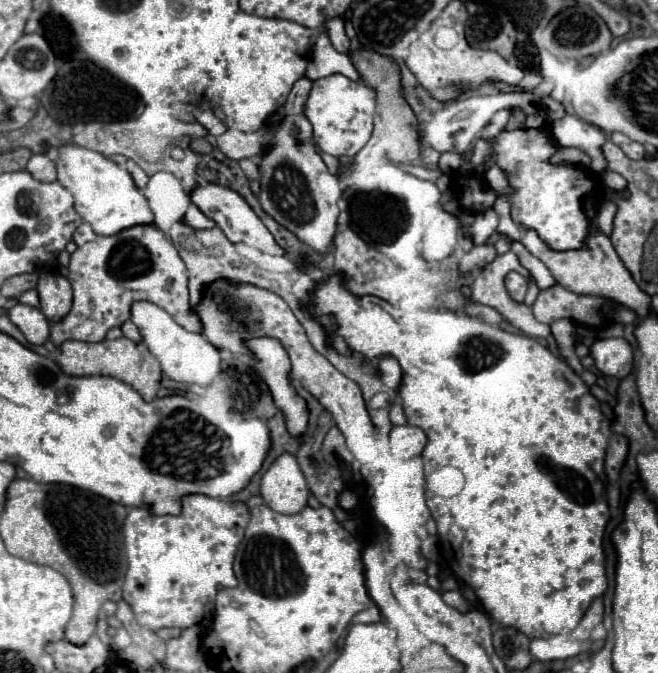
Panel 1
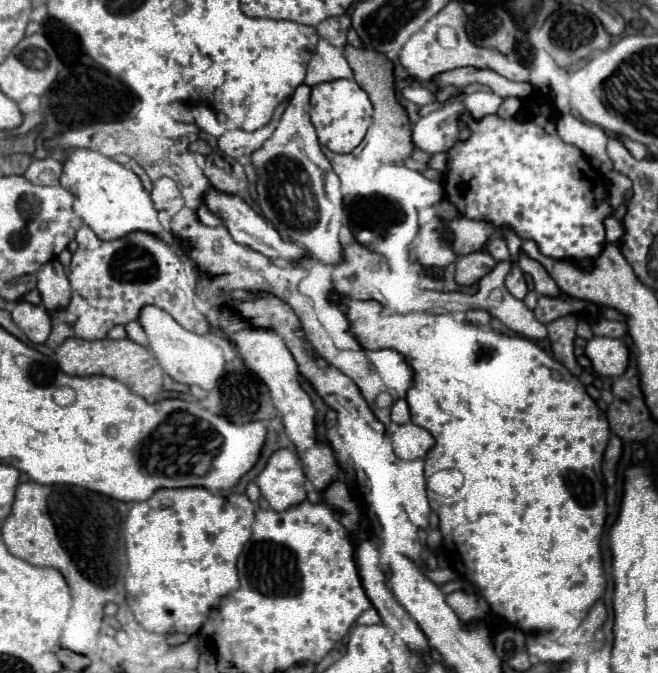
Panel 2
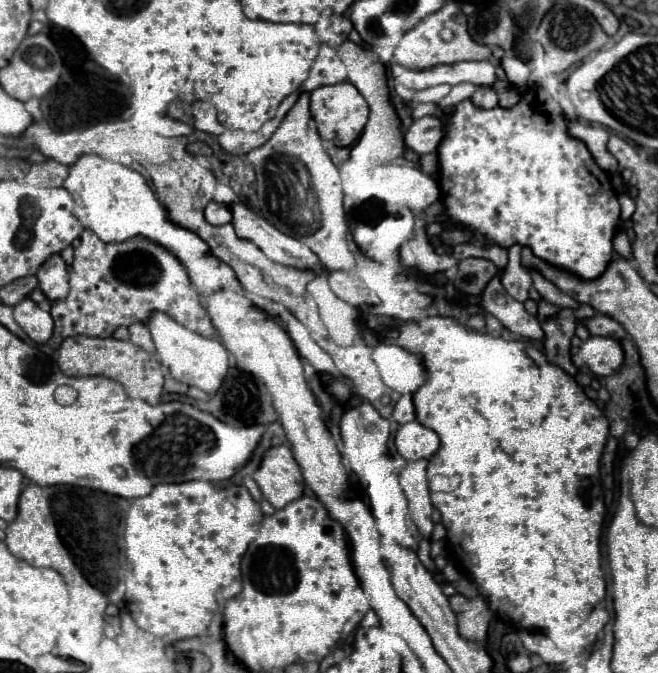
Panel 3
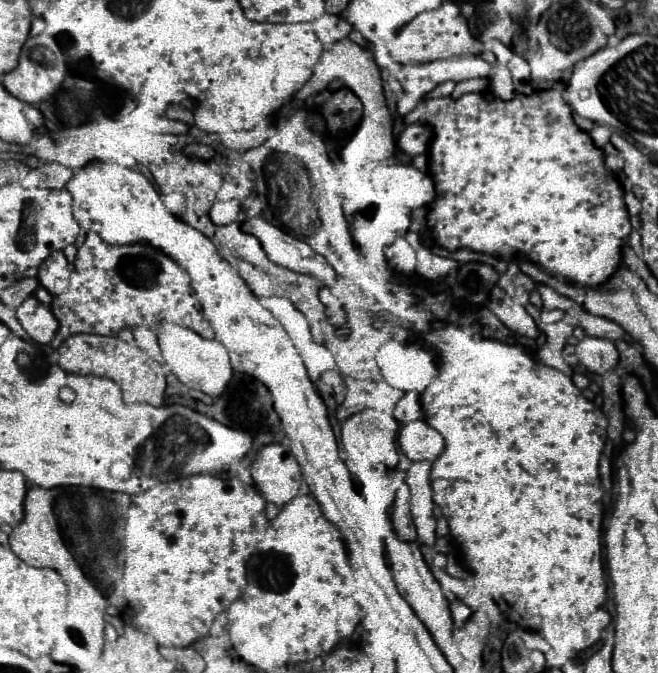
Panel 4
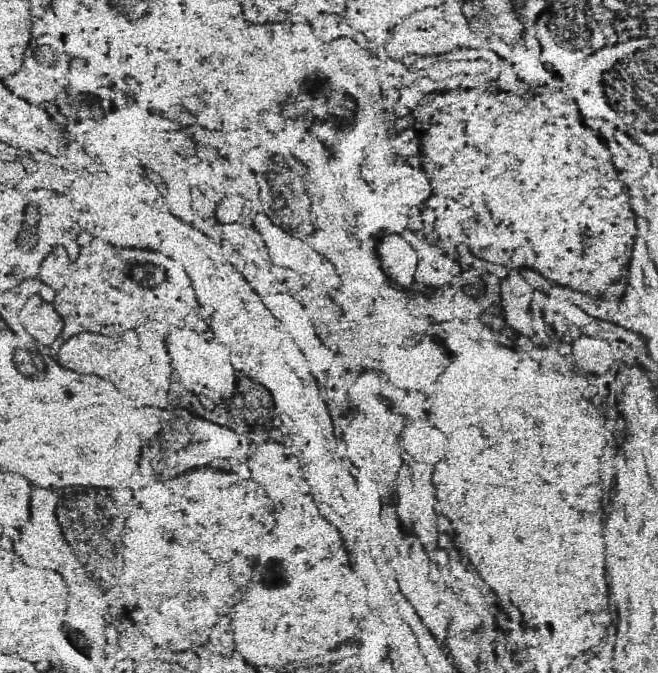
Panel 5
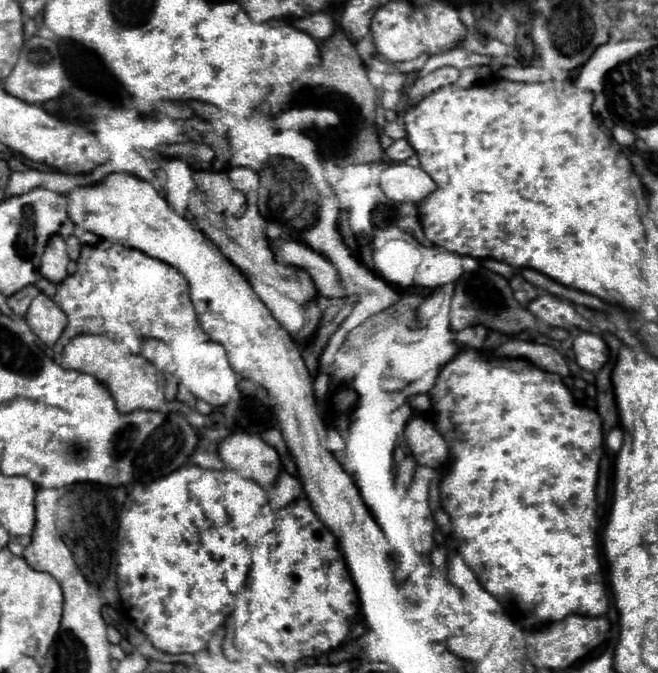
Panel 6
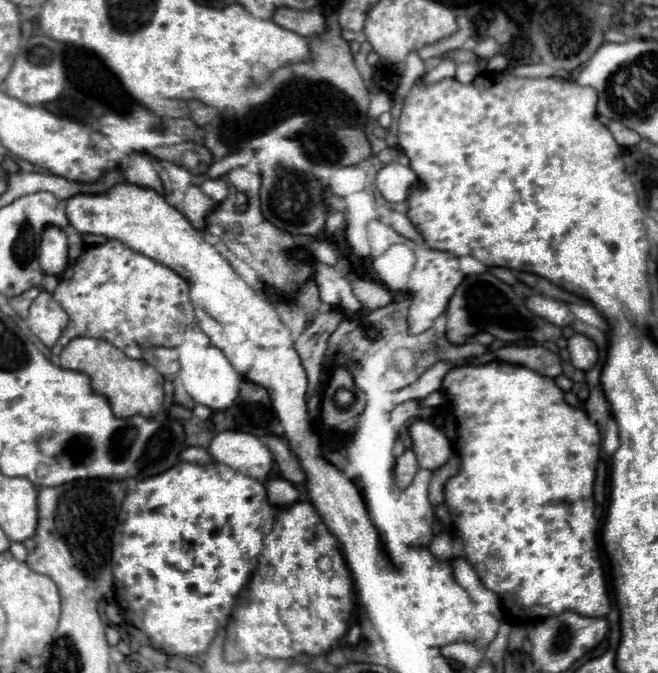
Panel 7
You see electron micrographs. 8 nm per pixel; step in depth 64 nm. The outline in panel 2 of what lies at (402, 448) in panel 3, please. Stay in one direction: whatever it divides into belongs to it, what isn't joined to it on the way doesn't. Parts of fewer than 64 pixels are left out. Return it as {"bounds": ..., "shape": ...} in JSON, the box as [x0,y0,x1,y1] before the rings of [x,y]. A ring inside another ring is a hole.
{"bounds":[392,422,434,460],"shape":[[[412,422],[398,426],[398,430],[392,434],[394,454],[402,460],[424,458],[432,446],[434,446],[434,440],[430,432]]]}

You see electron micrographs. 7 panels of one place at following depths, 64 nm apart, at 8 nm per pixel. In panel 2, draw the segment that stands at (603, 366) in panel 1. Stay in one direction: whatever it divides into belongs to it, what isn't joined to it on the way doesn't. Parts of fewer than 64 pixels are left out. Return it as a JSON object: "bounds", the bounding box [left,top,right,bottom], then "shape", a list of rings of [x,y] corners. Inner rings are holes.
{"bounds":[586,338,630,376],"shape":[[[592,338],[586,344],[586,356],[592,360],[594,370],[602,376],[622,376],[628,368],[630,352],[620,338]]]}

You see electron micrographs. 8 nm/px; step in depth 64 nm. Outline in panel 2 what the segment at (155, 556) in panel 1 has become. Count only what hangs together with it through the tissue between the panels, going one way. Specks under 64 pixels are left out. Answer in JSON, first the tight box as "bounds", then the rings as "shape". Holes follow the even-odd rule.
{"bounds":[126,488,254,634],"shape":[[[178,488],[158,490],[150,500],[136,502],[126,518],[126,602],[142,628],[156,634],[196,634],[206,622],[212,608],[218,606],[220,598],[236,590],[238,572],[236,560],[250,536],[254,516],[254,504],[246,494],[212,494],[204,488]]]}

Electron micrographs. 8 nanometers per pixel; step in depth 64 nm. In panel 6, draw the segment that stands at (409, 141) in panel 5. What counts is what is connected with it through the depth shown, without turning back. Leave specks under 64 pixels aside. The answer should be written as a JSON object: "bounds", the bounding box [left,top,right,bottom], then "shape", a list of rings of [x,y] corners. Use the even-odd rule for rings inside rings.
{"bounds":[386,140,416,162],"shape":[[[394,140],[392,146],[386,150],[386,156],[396,162],[404,162],[404,160],[412,158],[414,154],[416,154],[416,150],[412,148],[412,144],[408,140]]]}

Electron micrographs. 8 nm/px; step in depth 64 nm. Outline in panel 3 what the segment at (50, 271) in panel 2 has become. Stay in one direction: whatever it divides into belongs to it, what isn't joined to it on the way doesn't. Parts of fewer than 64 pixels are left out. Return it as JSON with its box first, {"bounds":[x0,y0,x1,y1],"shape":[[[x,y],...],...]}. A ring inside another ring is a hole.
{"bounds":[36,254,68,304],"shape":[[[60,254],[52,256],[52,260],[46,260],[40,266],[36,278],[38,278],[40,290],[44,292],[50,304],[64,300],[68,296],[68,270]]]}

